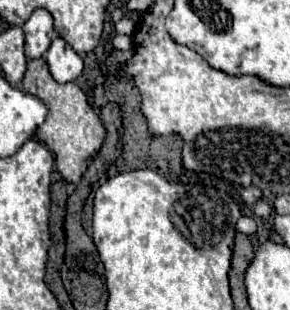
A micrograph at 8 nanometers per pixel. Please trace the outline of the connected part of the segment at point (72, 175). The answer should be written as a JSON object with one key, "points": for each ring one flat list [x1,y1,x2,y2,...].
{"points":[[44,59,28,61,28,69,24,75,22,87,26,93,36,95,38,99,42,99,48,105,48,117,36,131,38,139,44,141,46,147,54,153,60,175,68,183,80,183,80,179,88,167,88,157,92,159,100,151,100,147,106,139,106,129,104,129,100,117,92,111,88,97,76,83,64,83,64,85,56,83,52,79,48,63]]}

